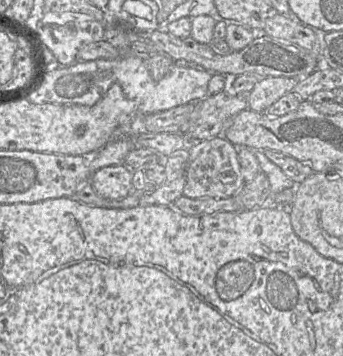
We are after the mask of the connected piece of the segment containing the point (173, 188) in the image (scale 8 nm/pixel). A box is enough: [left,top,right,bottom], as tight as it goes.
[140,150,189,206]

